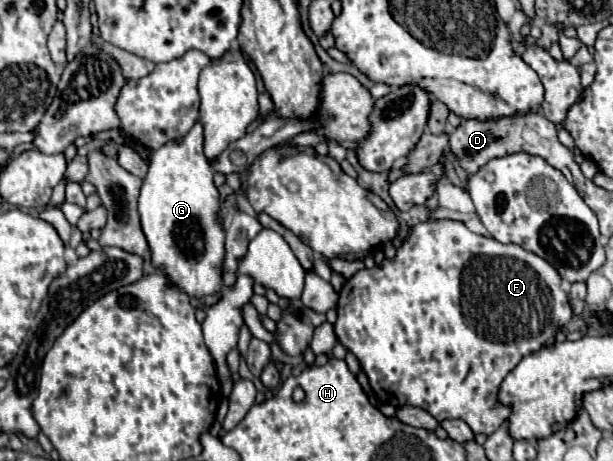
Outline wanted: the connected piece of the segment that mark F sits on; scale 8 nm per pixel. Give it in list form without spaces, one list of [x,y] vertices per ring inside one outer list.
[[[426,220],[414,226],[414,230],[410,232],[410,236],[402,242],[402,246],[396,250],[394,258],[384,258],[380,266],[374,268],[364,268],[360,272],[356,272],[352,278],[348,278],[338,294],[338,320],[334,324],[336,336],[338,340],[350,350],[354,352],[360,362],[362,362],[362,370],[368,374],[372,388],[376,390],[378,398],[382,402],[390,402],[396,408],[398,406],[418,406],[424,408],[426,412],[430,412],[438,422],[448,420],[448,418],[460,418],[464,420],[470,430],[474,434],[492,434],[496,432],[502,422],[510,416],[510,406],[502,406],[498,402],[498,388],[504,380],[504,376],[528,354],[538,352],[542,346],[554,346],[554,338],[556,332],[570,322],[572,318],[572,310],[568,304],[568,294],[560,288],[560,274],[556,272],[556,268],[552,264],[548,264],[544,258],[524,250],[522,246],[516,244],[502,244],[498,240],[494,240],[492,236],[480,236],[470,232],[462,222],[458,220]]]

